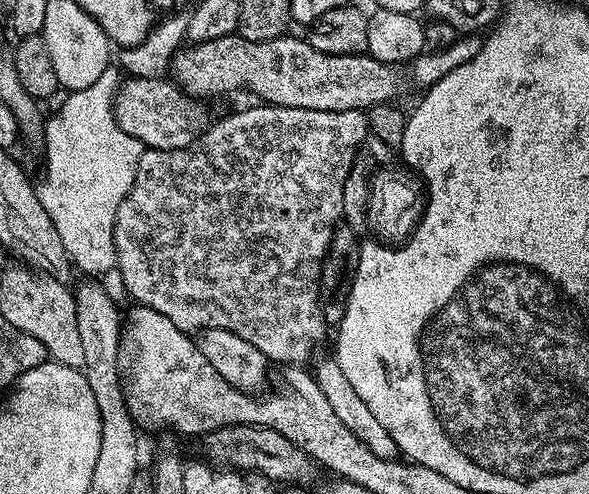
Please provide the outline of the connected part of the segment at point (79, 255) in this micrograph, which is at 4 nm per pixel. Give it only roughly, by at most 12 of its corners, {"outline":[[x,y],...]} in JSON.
{"outline":[[118,67],[48,115],[37,191],[76,269],[115,263],[145,151]]}

